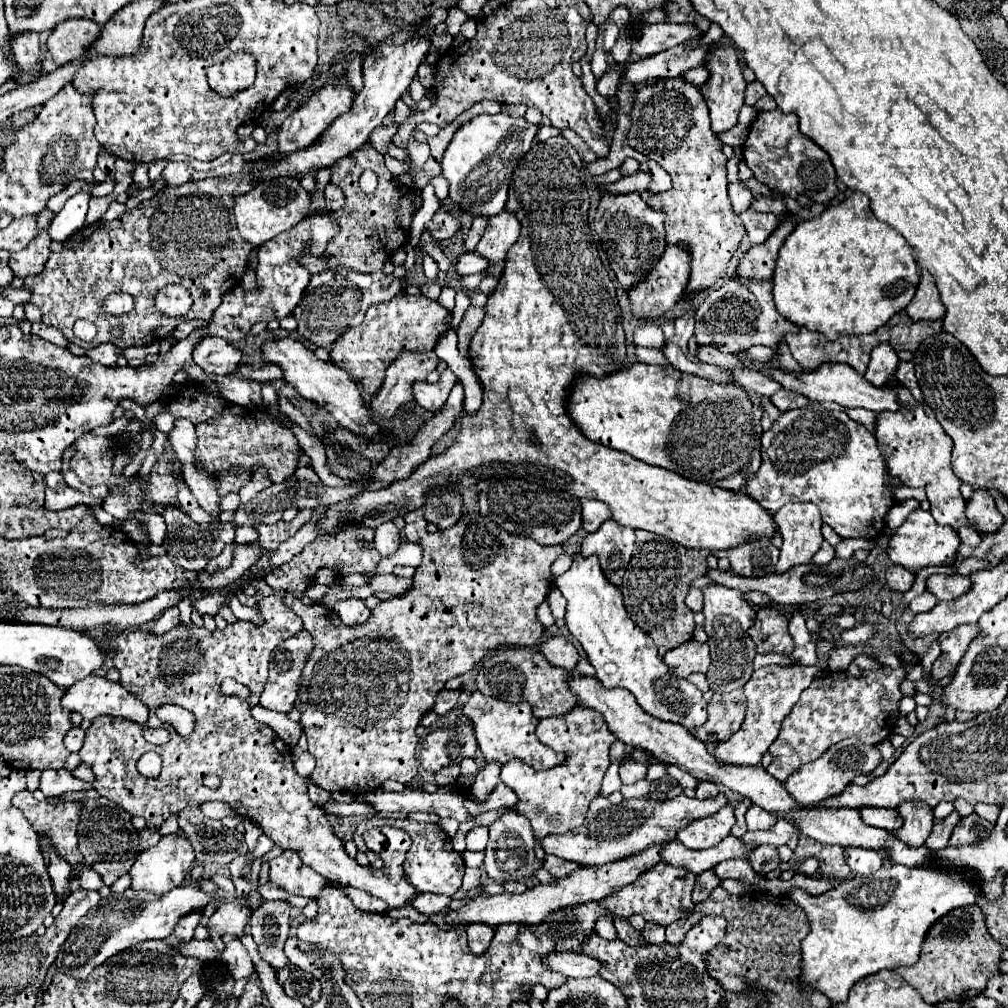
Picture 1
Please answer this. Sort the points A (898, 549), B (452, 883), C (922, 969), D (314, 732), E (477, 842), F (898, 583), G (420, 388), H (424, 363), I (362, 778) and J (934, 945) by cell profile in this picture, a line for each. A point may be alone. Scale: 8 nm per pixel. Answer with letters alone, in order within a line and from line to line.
A
B
C J
D I
E
F
G
H

